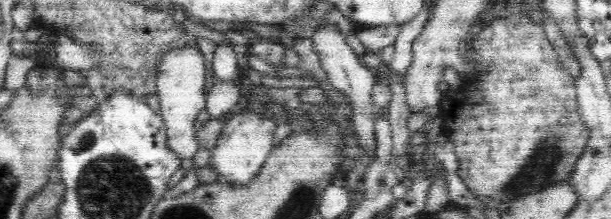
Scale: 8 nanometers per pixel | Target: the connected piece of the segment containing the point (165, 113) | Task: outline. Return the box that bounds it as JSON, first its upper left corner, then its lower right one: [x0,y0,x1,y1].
[156,46,206,159]

